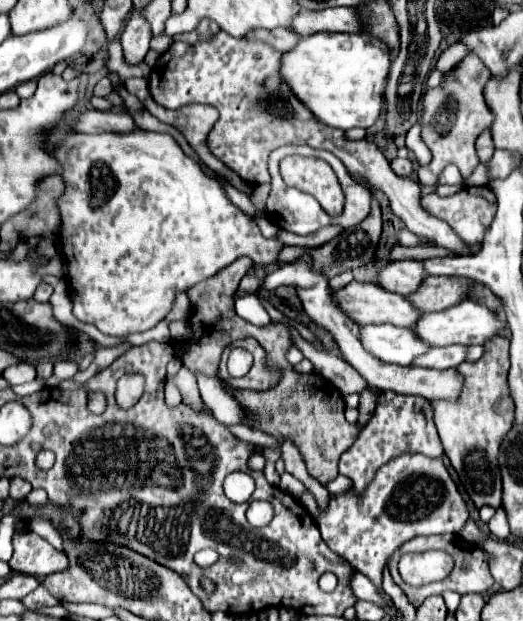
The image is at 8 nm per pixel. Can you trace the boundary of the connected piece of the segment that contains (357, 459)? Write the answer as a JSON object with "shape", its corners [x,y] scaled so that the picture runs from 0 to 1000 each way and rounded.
{"shape":[[[730,630],[711,675],[688,694],[681,713],[650,736],[650,765],[673,771],[681,791],[696,791],[696,781],[711,775],[719,755],[742,746],[765,729],[811,729],[822,736],[845,736],[845,717],[826,678],[826,662],[818,659],[818,643],[795,636],[765,636],[753,630]]]}

